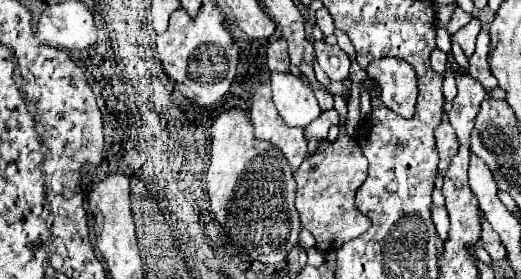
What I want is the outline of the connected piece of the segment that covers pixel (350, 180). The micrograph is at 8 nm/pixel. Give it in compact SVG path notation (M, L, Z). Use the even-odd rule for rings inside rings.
M335 97L335 111L339 113L339 137L335 141L321 139L315 153L311 153L295 173L295 207L299 211L301 225L311 231L319 251L335 251L369 229L369 219L359 215L355 207L355 193L367 177L367 159L361 153L357 139L345 131L347 101L343 97Z

